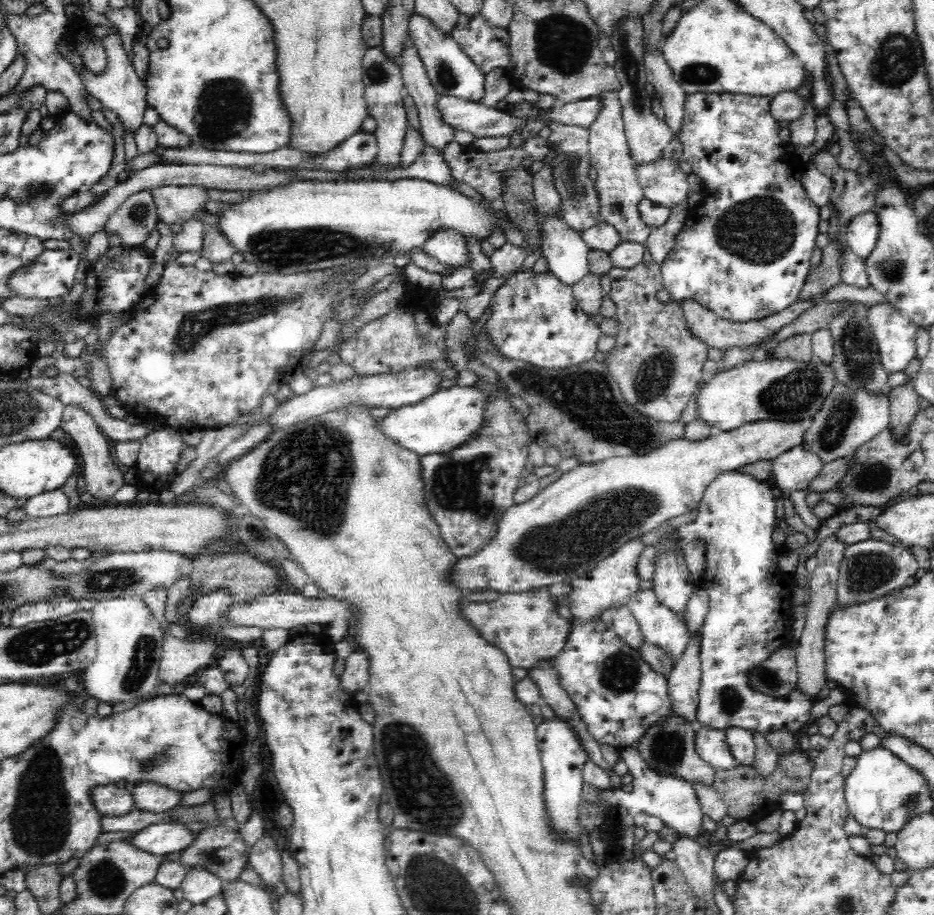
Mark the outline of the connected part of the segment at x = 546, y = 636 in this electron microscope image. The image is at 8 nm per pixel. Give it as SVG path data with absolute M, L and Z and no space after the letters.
M557 582L548 587L542 587L538 590L523 591L518 593L499 594L499 597L491 602L465 601L462 606L462 614L473 625L483 639L486 639L490 645L498 647L509 659L509 665L512 668L530 669L538 662L548 661L560 654L565 646L569 633L572 629L572 623L560 617L558 614L558 605L552 603L550 596L568 595L571 590L570 583Z

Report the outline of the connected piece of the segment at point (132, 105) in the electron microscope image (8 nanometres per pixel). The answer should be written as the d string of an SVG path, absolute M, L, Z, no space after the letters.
M116 29L110 30L109 34L101 39L101 42L107 54L106 70L101 75L94 75L86 70L82 74L82 82L91 96L100 100L105 108L109 108L118 115L118 118L122 120L122 124L126 127L126 131L135 131L143 124L142 114L144 114L144 108L147 104L147 88L130 63L118 31Z

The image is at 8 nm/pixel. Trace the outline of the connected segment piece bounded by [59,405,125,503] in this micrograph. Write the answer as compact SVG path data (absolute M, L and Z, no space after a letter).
M66 405L62 410L62 420L59 426L75 442L76 448L80 450L79 456L82 457L84 467L84 478L86 480L86 490L93 497L93 501L112 502L114 493L125 484L124 477L110 456L108 450L108 438L101 432L100 427L94 423L94 419L84 411L84 409Z

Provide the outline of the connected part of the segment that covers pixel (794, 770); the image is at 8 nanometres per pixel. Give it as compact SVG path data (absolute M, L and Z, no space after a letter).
M799 750L796 753L780 756L776 772L767 779L762 779L754 768L739 765L734 770L716 771L713 787L720 793L720 798L727 806L728 816L737 820L758 823L770 812L779 810L776 800L778 795L788 790L805 793L811 781L812 766L812 761L807 754Z

